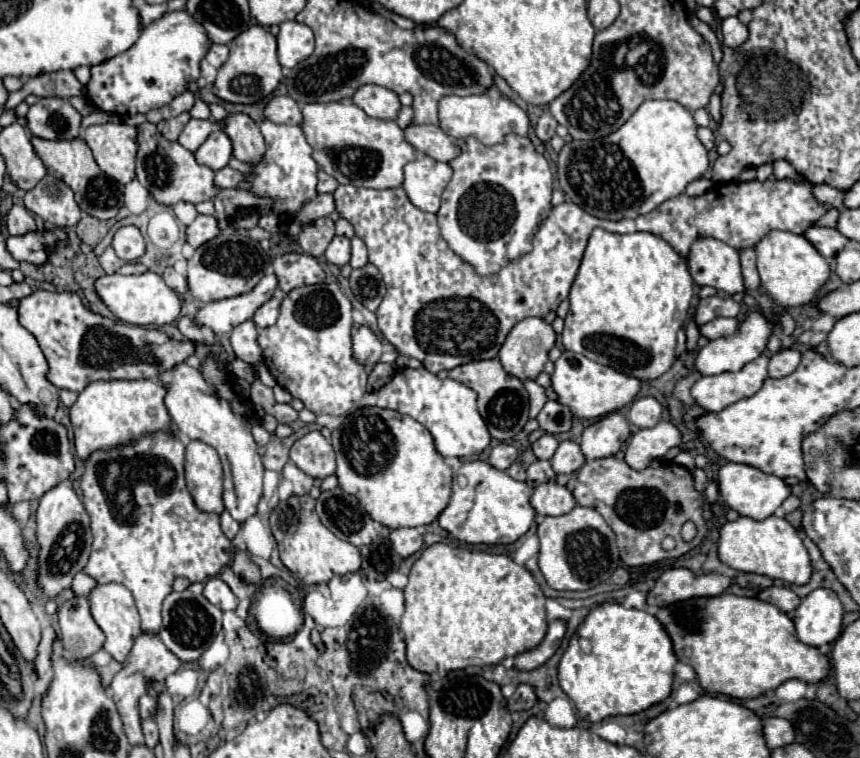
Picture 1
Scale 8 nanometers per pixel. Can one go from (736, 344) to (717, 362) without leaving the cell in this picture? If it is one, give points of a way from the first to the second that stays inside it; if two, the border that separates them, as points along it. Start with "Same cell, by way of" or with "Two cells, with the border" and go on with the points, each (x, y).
Same cell, by way of (729, 356)

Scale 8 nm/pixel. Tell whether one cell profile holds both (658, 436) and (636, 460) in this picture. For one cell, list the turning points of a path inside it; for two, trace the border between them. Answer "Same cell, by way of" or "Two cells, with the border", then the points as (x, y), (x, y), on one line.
Same cell, by way of (648, 447)

